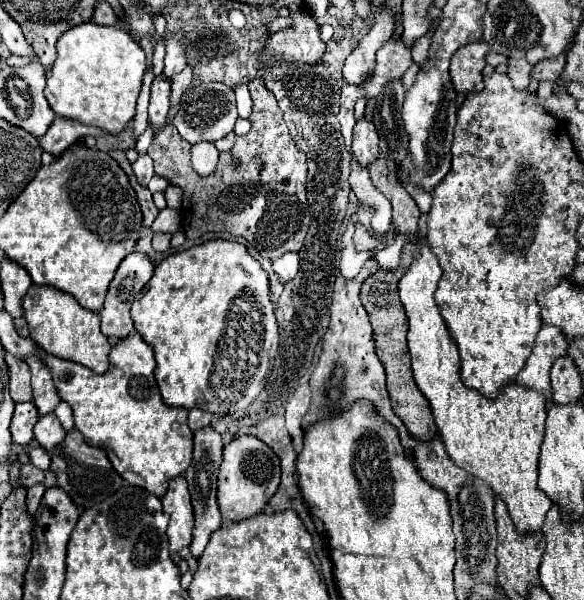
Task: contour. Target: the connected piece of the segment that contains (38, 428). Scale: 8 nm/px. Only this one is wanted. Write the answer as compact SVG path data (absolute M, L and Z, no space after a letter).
M47 413L47 415L39 417L39 421L35 423L33 431L35 431L37 443L41 447L45 447L47 451L57 447L65 439L65 429L61 427L59 419L55 417L55 413Z

